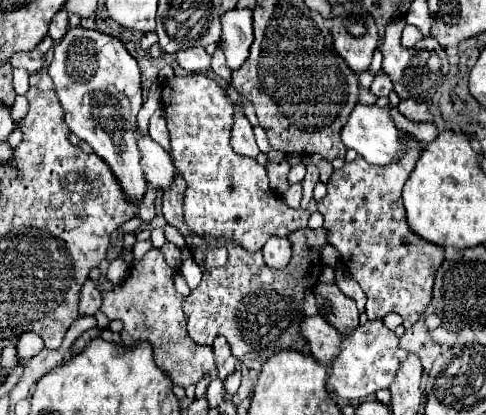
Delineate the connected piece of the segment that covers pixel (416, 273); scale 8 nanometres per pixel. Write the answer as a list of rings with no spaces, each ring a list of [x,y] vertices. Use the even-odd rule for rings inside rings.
[[[403,135],[399,141],[403,155],[389,165],[369,165],[357,157],[345,163],[343,169],[333,171],[327,195],[317,203],[317,211],[325,217],[323,227],[331,235],[331,245],[341,253],[343,265],[365,291],[369,321],[383,320],[387,313],[399,313],[403,327],[409,329],[421,319],[431,301],[435,273],[445,259],[445,249],[421,239],[407,225],[401,189],[421,155],[421,141],[413,135]]]

